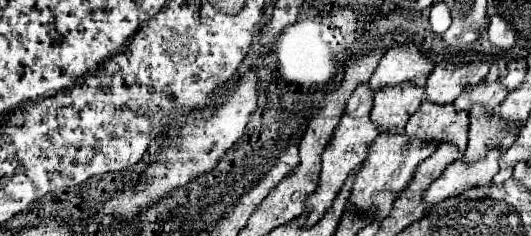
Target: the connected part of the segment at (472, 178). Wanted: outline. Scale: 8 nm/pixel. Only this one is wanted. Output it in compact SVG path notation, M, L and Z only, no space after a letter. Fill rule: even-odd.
M493 148L485 158L477 162L463 162L463 160L453 162L443 172L443 176L435 180L431 188L423 194L423 200L427 202L427 206L433 206L449 196L457 196L465 192L467 188L489 184L499 170L499 158L501 158L501 150Z

